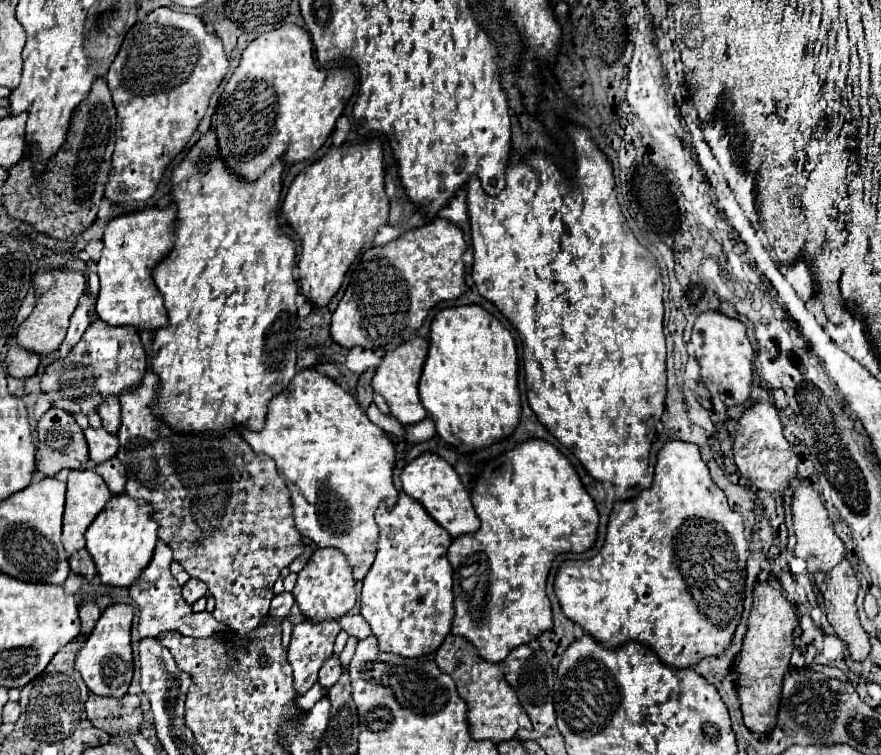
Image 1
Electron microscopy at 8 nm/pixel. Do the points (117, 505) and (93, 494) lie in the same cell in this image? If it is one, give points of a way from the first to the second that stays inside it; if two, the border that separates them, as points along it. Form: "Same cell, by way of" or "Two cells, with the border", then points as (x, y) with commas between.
Two cells, with the border (85, 549), (86, 530), (88, 530), (90, 524), (96, 519), (96, 516), (98, 516), (113, 495)

